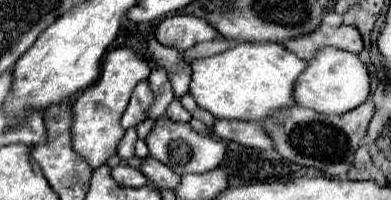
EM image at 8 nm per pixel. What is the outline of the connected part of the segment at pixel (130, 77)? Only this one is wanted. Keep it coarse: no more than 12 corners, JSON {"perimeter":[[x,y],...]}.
{"perimeter":[[111,49],[73,103],[71,147],[93,169],[117,153],[119,119],[147,57]]}

